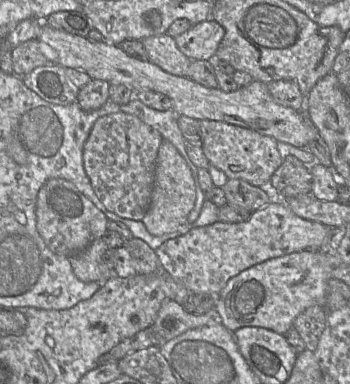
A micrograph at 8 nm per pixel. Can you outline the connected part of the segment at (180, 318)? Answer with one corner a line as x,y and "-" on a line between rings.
166,298
155,321
149,326
157,339
157,345
167,342
184,332
207,325
211,319
219,319
215,310
203,315
188,313
178,302

